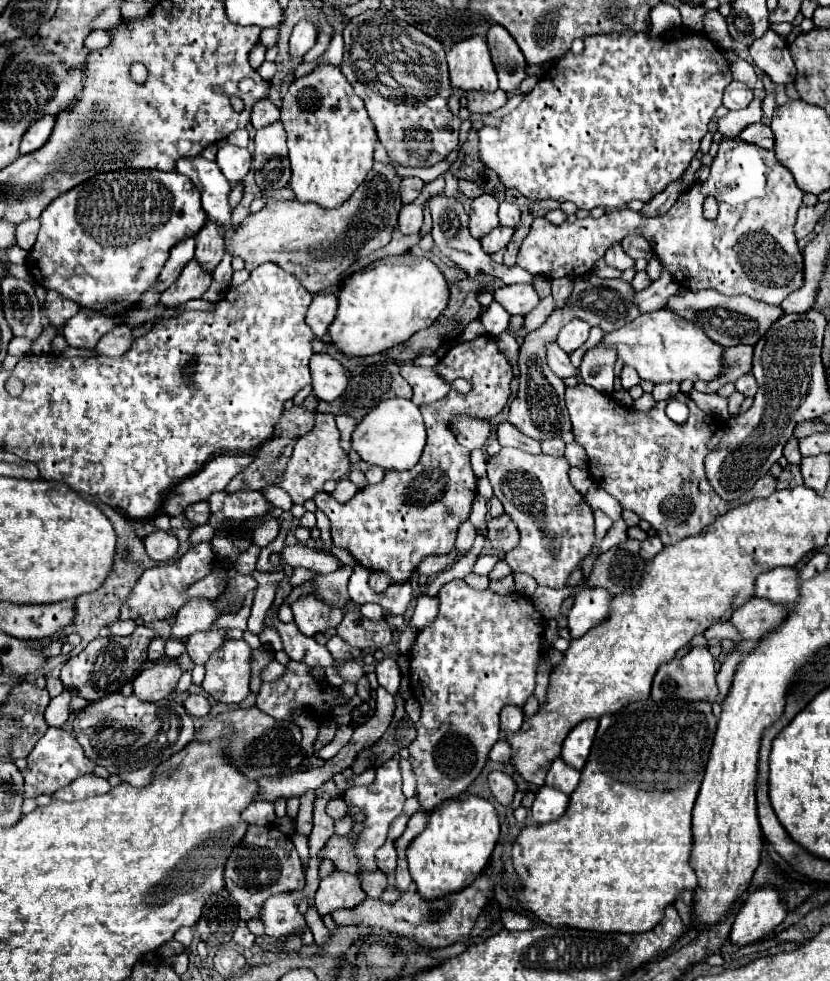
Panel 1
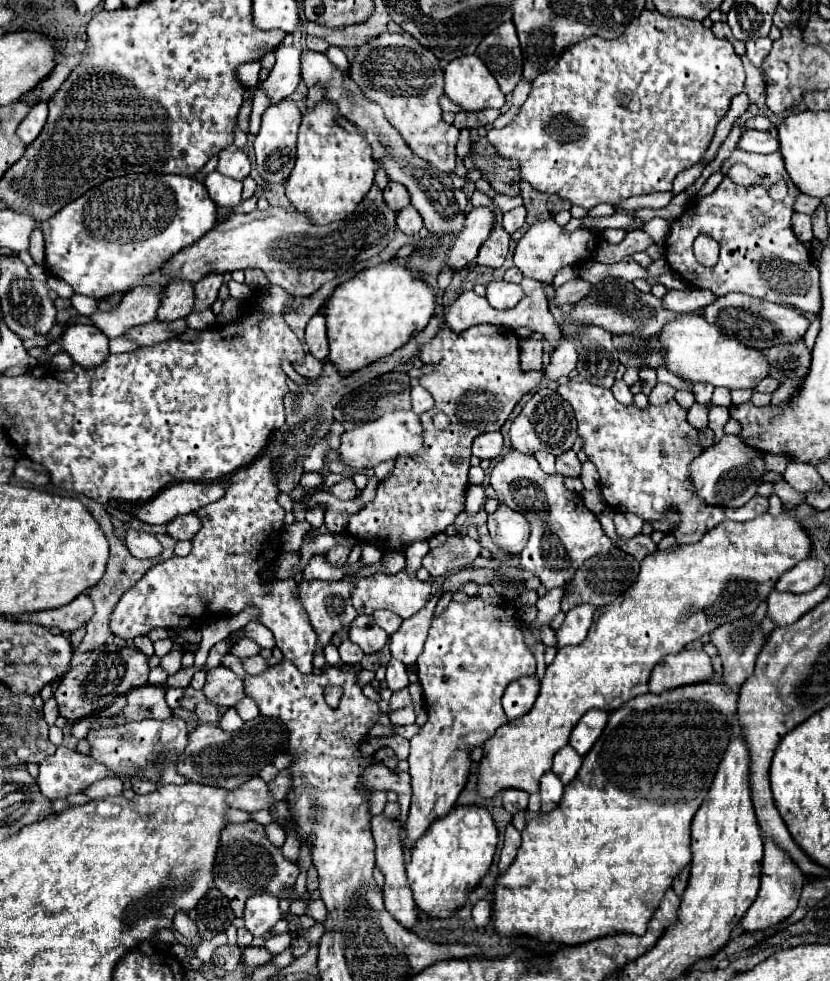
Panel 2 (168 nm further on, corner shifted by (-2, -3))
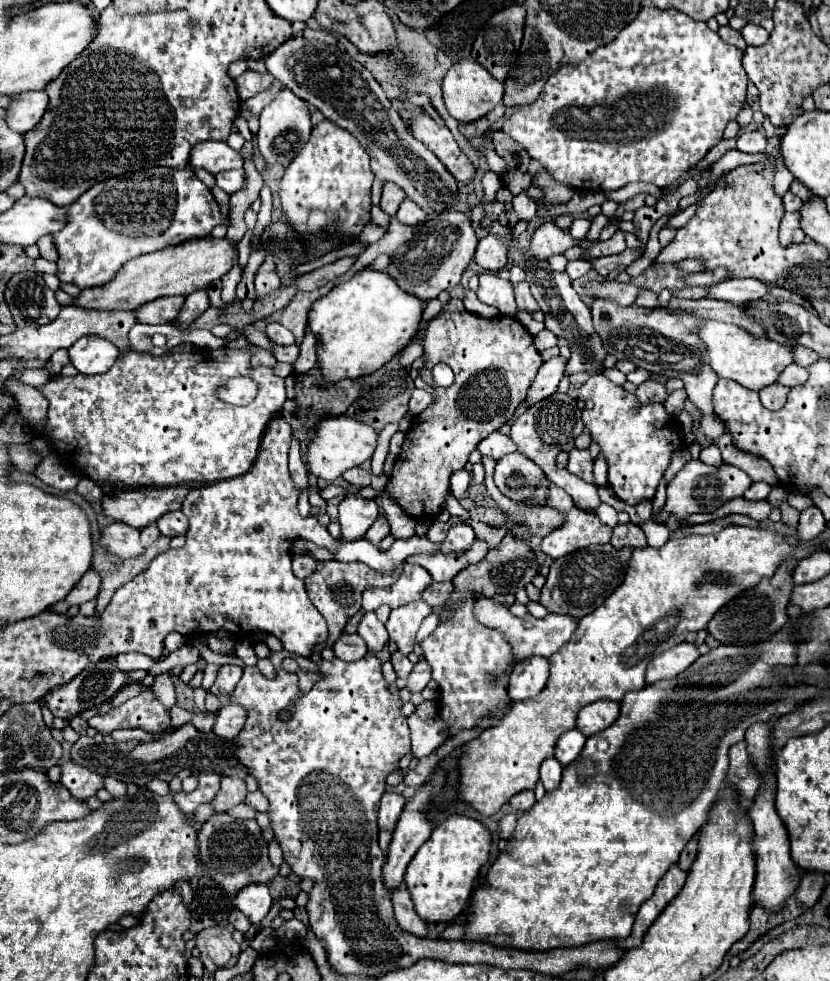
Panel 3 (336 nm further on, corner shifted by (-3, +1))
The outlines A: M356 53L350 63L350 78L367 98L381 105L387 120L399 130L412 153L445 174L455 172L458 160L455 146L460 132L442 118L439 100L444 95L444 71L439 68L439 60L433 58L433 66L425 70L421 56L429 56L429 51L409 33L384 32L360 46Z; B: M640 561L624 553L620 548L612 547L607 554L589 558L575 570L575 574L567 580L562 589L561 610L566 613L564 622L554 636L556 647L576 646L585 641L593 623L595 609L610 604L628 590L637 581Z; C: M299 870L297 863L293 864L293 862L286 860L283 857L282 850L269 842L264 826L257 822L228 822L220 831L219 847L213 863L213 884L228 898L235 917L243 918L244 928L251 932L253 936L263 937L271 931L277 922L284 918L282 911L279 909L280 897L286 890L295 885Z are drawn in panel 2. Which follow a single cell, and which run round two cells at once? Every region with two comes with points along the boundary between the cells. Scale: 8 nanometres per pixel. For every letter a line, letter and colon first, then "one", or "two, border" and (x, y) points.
A: one
B: two, border (596, 608), (589, 604), (580, 604), (575, 605), (566, 613)
C: two, border (279, 897), (265, 892), (253, 893), (244, 902), (242, 917)

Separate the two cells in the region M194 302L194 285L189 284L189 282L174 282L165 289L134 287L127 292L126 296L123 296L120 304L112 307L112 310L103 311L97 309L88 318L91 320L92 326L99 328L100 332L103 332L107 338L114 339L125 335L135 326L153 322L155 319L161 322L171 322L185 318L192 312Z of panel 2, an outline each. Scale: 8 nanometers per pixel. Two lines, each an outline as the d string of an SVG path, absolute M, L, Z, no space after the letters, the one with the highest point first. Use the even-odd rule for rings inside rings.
M174 282L162 289L156 320L171 322L185 318L192 312L194 302L194 285L189 282Z
M134 287L123 296L121 303L112 310L95 310L89 315L91 325L99 328L109 339L118 338L126 332L153 322L162 296L162 289L150 287Z

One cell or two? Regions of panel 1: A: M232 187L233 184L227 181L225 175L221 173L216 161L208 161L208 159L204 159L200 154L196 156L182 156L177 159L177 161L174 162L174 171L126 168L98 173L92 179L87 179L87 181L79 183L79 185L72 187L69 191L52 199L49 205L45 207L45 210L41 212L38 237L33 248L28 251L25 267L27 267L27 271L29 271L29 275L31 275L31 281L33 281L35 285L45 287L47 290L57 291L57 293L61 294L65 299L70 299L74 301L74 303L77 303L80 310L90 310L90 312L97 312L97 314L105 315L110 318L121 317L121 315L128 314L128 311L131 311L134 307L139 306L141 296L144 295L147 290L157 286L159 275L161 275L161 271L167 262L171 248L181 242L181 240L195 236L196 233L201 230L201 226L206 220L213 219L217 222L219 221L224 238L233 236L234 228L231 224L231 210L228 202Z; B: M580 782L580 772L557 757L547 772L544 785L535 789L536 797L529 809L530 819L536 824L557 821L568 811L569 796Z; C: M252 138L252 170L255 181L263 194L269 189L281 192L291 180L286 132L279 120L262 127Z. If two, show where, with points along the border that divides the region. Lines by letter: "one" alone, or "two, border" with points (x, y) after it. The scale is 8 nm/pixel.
A: two, border (174, 170), (184, 174), (197, 189), (201, 208), (208, 218)
B: two, border (544, 784), (560, 789), (568, 796)
C: one

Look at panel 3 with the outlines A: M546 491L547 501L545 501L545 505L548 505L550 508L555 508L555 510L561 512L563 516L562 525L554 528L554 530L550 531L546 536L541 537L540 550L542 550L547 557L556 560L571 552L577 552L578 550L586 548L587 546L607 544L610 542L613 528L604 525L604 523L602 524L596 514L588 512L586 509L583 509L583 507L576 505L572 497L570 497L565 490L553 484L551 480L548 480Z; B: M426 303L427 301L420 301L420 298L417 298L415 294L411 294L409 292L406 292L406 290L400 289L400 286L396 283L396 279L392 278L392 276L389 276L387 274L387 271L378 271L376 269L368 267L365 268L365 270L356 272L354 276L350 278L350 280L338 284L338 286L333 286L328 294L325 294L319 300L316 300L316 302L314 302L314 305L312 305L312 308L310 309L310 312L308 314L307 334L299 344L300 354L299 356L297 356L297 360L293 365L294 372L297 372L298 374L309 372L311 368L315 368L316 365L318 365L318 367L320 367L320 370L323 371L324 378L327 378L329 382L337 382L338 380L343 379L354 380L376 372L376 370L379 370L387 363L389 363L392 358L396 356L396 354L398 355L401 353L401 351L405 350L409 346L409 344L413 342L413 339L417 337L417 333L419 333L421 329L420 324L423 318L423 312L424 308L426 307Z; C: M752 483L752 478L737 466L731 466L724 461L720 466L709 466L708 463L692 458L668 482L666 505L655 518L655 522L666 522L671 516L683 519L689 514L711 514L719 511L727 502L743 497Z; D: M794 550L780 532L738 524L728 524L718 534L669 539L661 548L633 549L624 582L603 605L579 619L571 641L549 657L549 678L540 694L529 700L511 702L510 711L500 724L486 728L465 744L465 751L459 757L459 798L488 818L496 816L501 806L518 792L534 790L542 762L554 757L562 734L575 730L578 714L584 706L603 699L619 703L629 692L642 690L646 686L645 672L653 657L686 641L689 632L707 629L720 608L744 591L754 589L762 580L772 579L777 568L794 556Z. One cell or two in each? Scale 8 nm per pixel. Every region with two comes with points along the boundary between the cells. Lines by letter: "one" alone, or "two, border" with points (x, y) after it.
A: one
B: two, border (307, 331), (311, 331), (317, 337), (317, 364)
C: one
D: one

